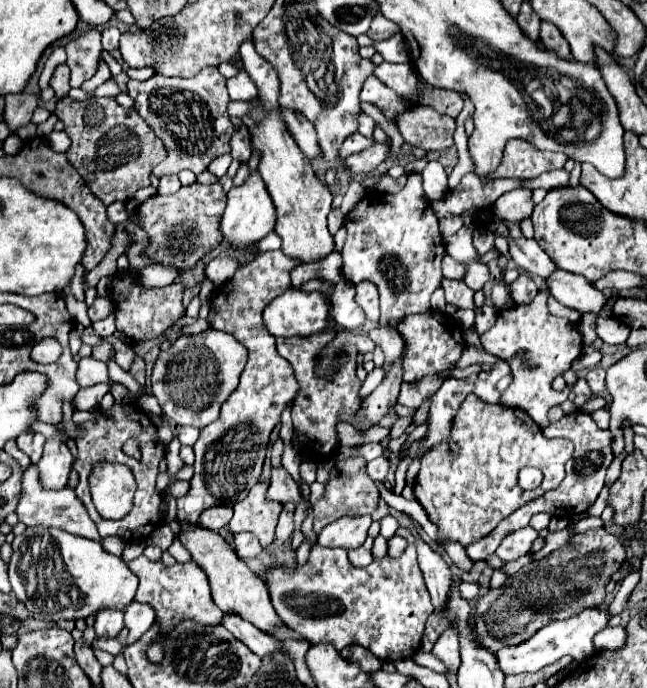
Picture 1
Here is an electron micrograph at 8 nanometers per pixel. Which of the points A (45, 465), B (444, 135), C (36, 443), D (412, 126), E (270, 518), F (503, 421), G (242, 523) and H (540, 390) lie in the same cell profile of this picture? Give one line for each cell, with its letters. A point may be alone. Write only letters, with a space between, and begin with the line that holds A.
A
B D
C
E G
F
H

